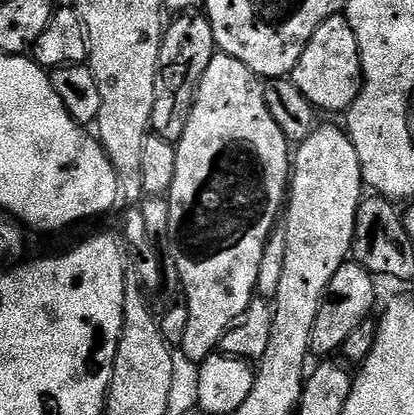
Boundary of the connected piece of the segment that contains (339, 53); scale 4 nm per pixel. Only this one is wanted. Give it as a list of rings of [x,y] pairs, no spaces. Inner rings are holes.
[[[345,16],[329,17],[316,27],[316,35],[308,39],[300,63],[296,63],[292,80],[296,87],[313,103],[315,110],[345,114],[362,89],[362,56],[356,43],[356,35]]]

